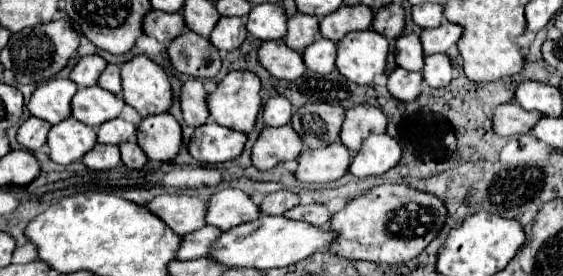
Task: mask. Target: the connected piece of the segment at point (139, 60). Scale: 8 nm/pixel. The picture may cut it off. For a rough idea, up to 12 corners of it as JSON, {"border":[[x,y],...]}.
{"border":[[136,55],[120,67],[124,101],[142,117],[166,113],[164,69]]}

